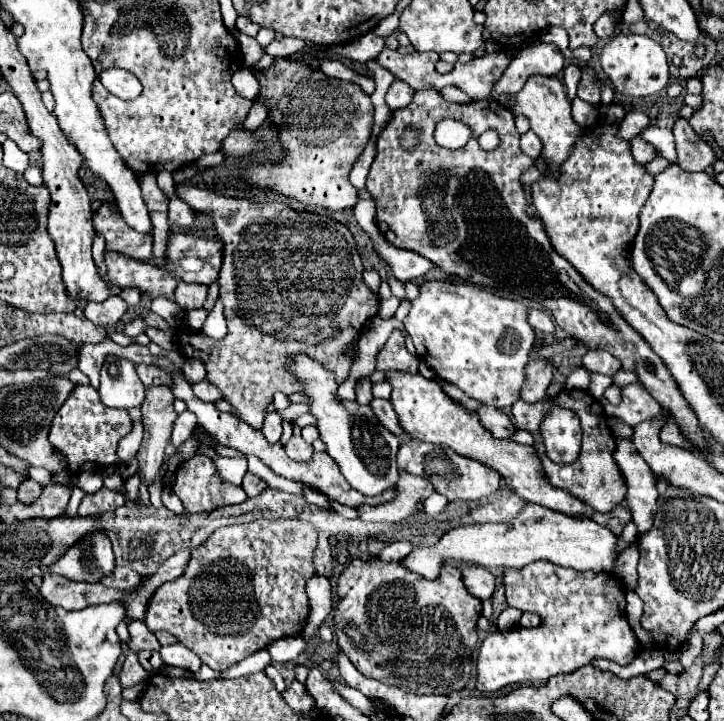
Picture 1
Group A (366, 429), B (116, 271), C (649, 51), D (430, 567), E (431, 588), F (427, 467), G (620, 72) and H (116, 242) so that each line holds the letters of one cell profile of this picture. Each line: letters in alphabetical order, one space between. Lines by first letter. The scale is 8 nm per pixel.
A
B
C G
D
E
F
H

